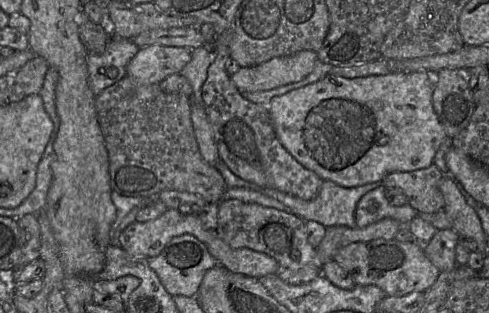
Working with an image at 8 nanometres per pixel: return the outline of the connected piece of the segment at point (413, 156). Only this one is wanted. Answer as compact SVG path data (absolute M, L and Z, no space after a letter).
M434 72L358 78L328 75L273 97L269 114L282 146L321 179L343 187L379 182L389 173L433 164L447 134L432 104Z

